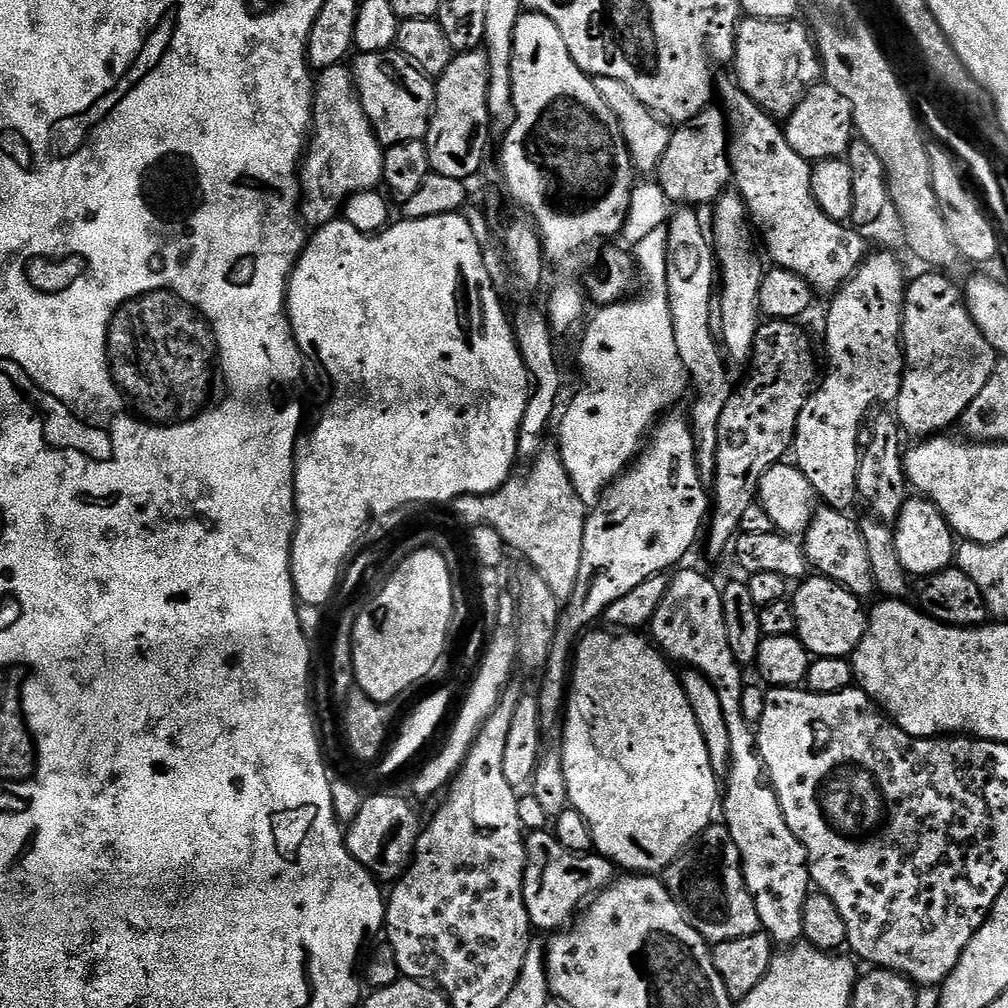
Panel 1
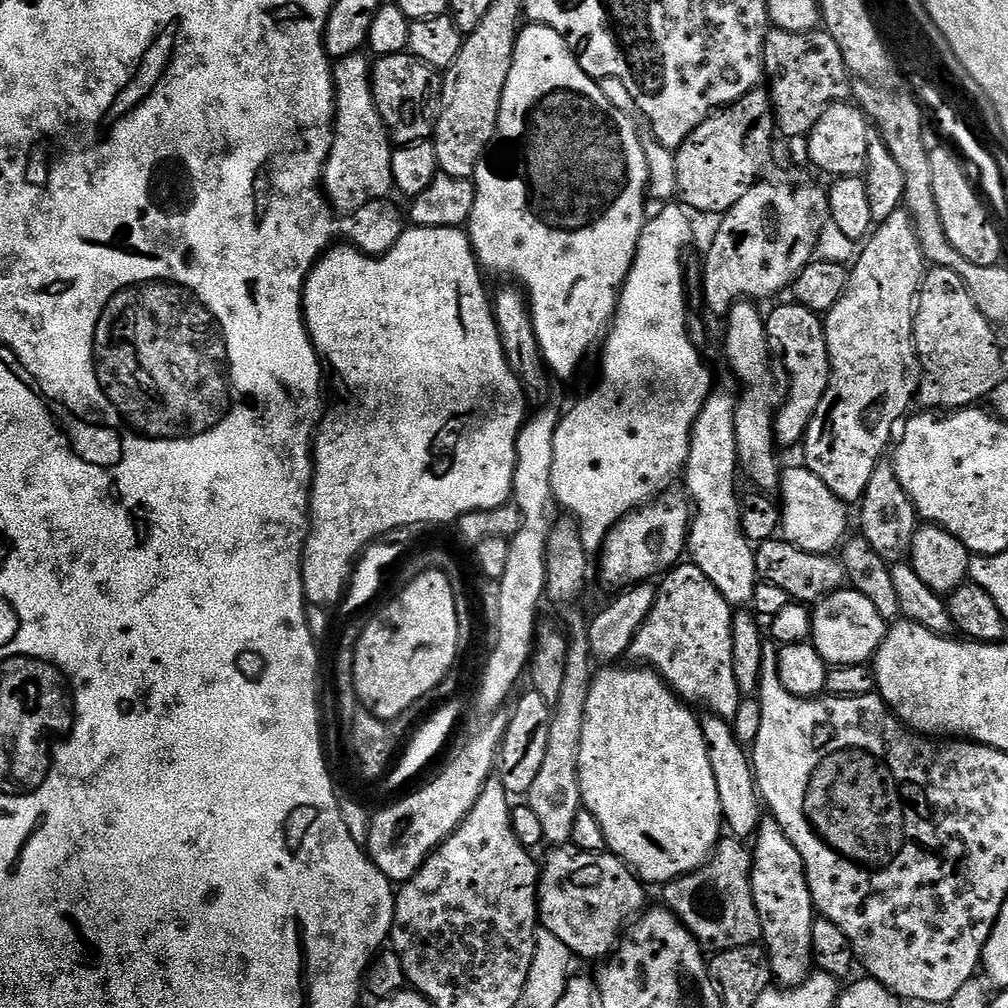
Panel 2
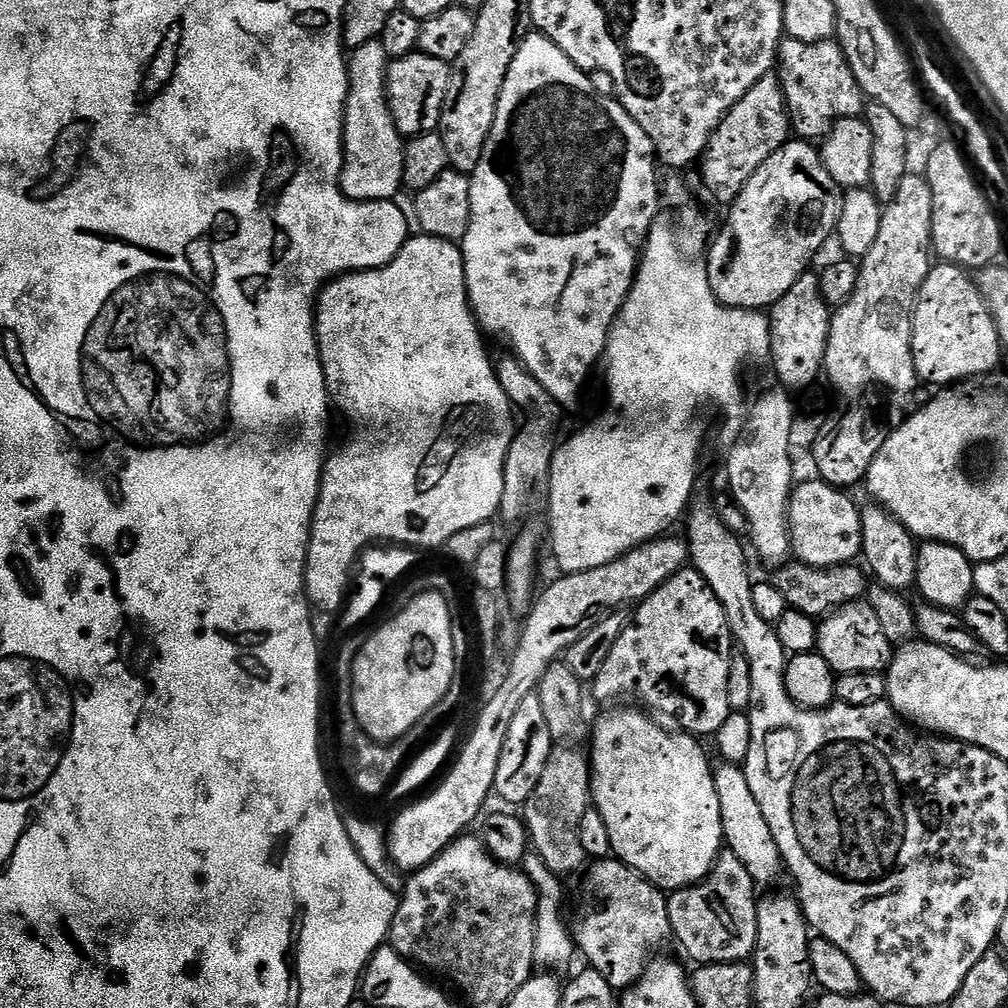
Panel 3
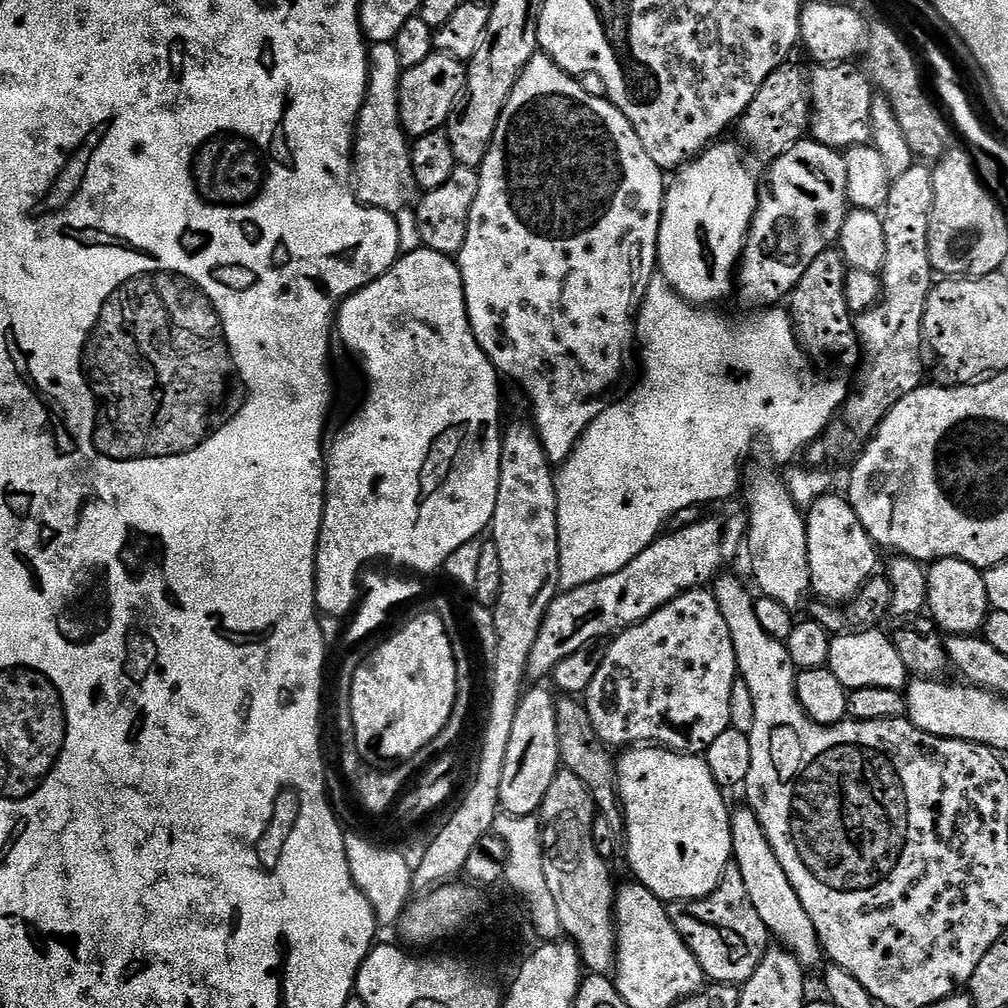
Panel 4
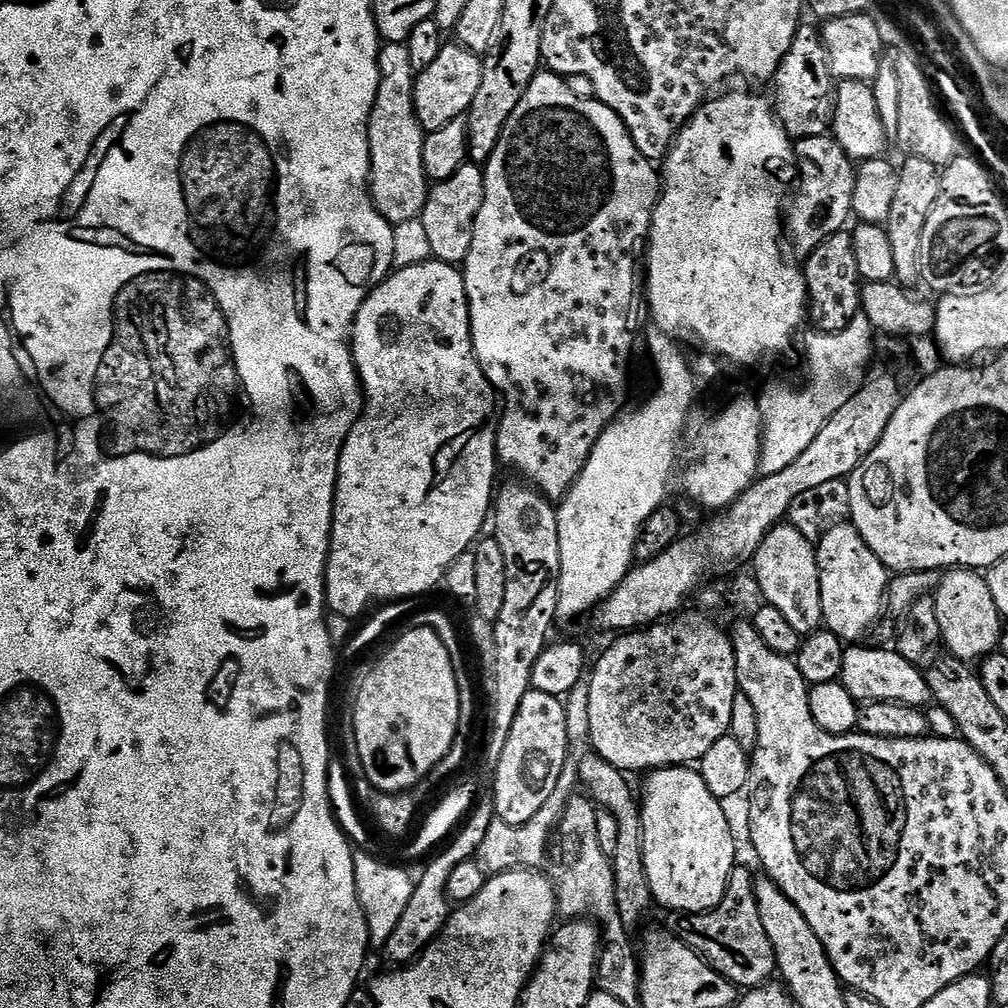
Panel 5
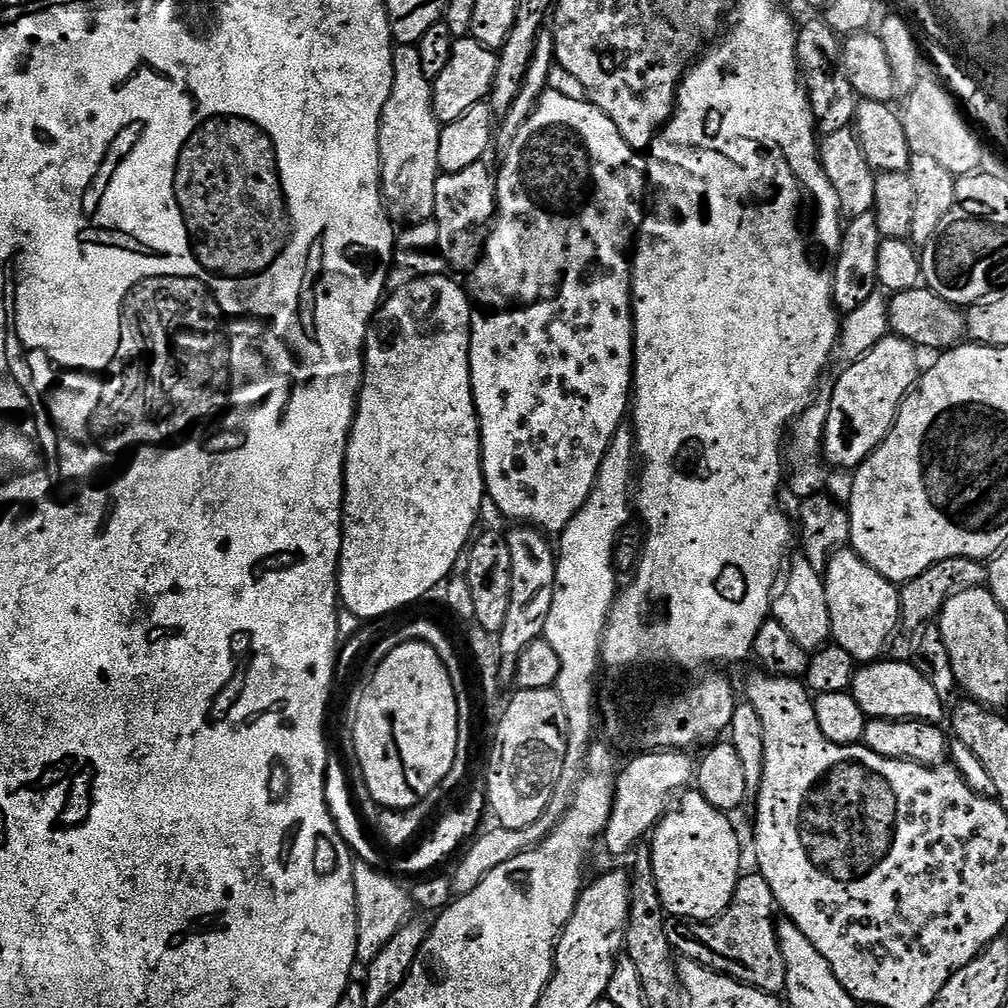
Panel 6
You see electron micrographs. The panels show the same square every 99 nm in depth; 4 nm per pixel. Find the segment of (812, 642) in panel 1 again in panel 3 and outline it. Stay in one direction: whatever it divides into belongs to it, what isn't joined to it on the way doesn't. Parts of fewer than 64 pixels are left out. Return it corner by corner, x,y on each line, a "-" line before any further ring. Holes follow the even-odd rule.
867,602
846,604
835,612
823,617
819,625
817,649
822,658
831,666
836,674
858,674
859,672
883,673
892,663
894,646
882,634
882,626
878,622
878,614

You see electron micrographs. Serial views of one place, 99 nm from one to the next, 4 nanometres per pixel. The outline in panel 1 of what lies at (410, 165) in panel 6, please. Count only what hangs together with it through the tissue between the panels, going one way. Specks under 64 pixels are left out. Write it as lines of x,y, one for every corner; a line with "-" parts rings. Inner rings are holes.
344,64
325,68
315,77
314,99
312,102
312,127
306,151
302,157
298,179
302,203
298,211
305,225
318,229
341,215
342,205
349,196
356,192
375,189
381,183
384,173
384,148
376,137
372,123
360,105
356,93
356,83
352,80
351,71

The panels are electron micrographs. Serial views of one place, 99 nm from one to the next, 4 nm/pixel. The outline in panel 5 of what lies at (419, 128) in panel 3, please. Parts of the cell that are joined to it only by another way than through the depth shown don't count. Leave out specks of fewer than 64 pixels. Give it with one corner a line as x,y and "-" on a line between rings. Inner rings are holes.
455,42
445,43
442,54
434,58
434,63
418,73
414,86
414,110
425,133
439,130
446,122
454,122
467,113
478,95
478,86
482,86
483,69
483,59
477,53

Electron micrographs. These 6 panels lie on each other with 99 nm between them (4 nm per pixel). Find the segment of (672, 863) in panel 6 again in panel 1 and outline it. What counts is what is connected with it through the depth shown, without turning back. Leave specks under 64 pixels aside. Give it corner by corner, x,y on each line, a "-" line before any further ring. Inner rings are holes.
632,630
596,631
585,631
574,644
576,657
572,660
572,684
570,680
566,688
566,703
562,708
562,739
558,744
560,772
564,775
562,788
568,794
568,804
576,808
578,814
582,814
582,818
586,818
592,835
592,848
599,855
605,856
617,869
628,874
660,874
664,869
671,868
672,863
684,855
684,849
713,823
715,816
712,815
715,812
717,815
722,788
721,785
716,785
718,777
714,766
710,766
710,753
706,751
702,730
698,730
698,718
694,718
694,710
690,710
690,702
686,702
686,690
682,690
677,669
672,669
675,667
668,657
647,635
637,634

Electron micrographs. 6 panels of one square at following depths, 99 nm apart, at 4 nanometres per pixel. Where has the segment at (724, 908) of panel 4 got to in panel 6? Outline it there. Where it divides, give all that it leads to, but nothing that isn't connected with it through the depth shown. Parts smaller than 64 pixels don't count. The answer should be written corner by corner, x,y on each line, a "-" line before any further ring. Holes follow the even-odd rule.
752,870
749,876
741,875
730,906
718,919
701,922
669,918
666,938
677,957
698,962
763,992
780,994
784,992
786,970
776,937
777,923
778,909
770,882
759,871

